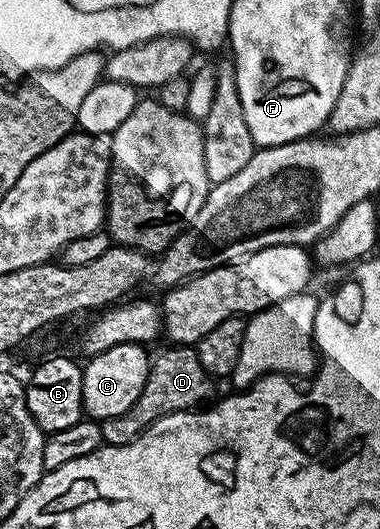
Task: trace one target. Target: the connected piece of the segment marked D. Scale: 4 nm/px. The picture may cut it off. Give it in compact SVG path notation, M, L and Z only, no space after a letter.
M169 345L166 348L158 359L156 356L150 362L147 381L143 385L143 393L139 393L139 401L135 401L135 405L131 405L127 413L119 413L119 417L100 420L104 446L127 445L135 441L138 435L142 435L157 419L176 411L200 408L214 398L214 376L203 369L196 350L189 345Z

